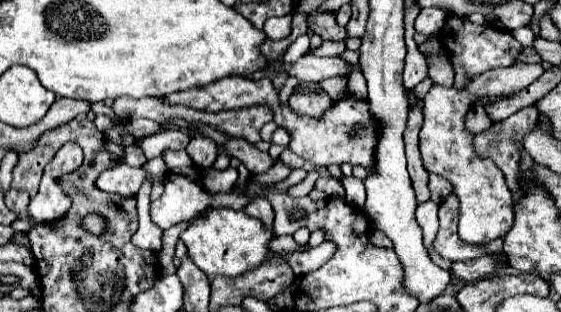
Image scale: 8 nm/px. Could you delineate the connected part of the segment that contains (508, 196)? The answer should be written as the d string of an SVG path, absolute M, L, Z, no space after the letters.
M514 64L508 68L496 68L488 70L484 74L478 74L472 78L462 90L458 88L444 88L434 84L428 94L424 96L424 124L420 128L420 154L422 164L428 172L434 172L438 176L444 176L458 196L460 208L460 222L458 222L458 236L466 244L490 244L496 238L506 236L506 232L514 224L514 198L510 188L506 186L502 170L494 164L492 158L478 156L474 150L474 134L470 134L464 126L466 112L470 110L472 102L480 96L498 96L498 94L512 94L522 88L526 88L534 78L542 74L540 64Z

